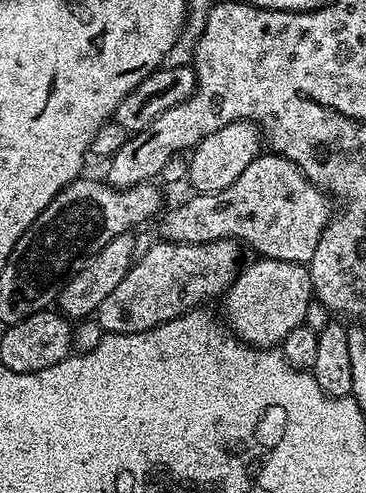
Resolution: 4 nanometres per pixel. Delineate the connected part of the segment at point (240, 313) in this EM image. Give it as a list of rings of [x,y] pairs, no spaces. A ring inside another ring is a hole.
[[[255,258],[255,263],[247,262],[239,270],[233,283],[226,288],[224,300],[226,299],[225,322],[231,331],[244,343],[252,347],[277,348],[292,333],[292,329],[303,326],[308,313],[308,305],[312,301],[312,288],[310,285],[309,270],[303,264],[289,263],[288,261],[276,261],[275,259]]]

